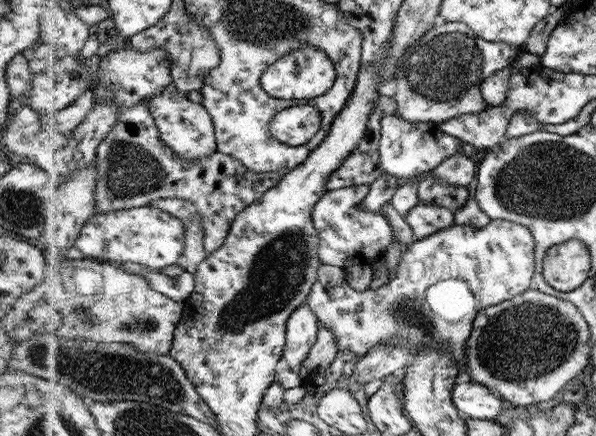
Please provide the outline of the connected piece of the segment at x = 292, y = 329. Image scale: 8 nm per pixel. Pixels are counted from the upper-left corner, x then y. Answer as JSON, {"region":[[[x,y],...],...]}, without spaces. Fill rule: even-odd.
{"region":[[[309,302],[303,303],[295,310],[287,325],[287,346],[284,358],[293,370],[299,370],[314,343],[318,339],[318,315],[310,307]]]}

